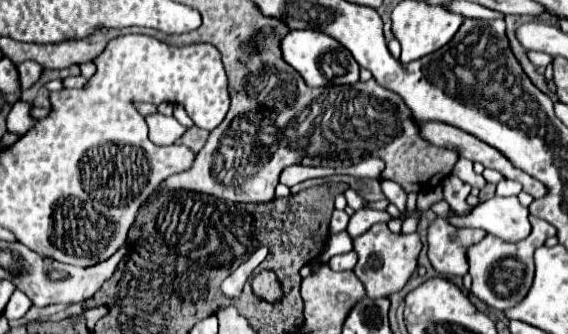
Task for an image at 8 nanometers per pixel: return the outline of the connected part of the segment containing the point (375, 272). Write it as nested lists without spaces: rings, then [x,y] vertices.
[[[377,223],[363,235],[359,235],[355,241],[355,253],[359,255],[359,261],[355,265],[355,275],[363,281],[367,295],[371,299],[377,297],[389,297],[391,293],[397,293],[405,287],[405,283],[411,279],[417,267],[417,257],[421,251],[421,239],[419,233],[393,233],[389,231],[387,223]]]

